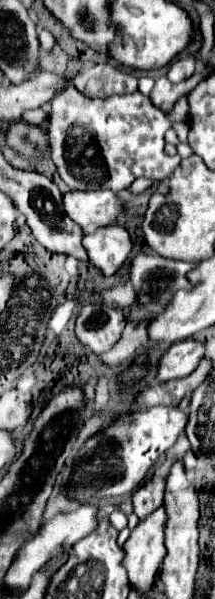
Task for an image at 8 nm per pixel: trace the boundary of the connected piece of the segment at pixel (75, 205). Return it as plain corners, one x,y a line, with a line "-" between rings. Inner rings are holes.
69,190
63,194
63,206
85,232
113,224
123,210
123,202
111,190

